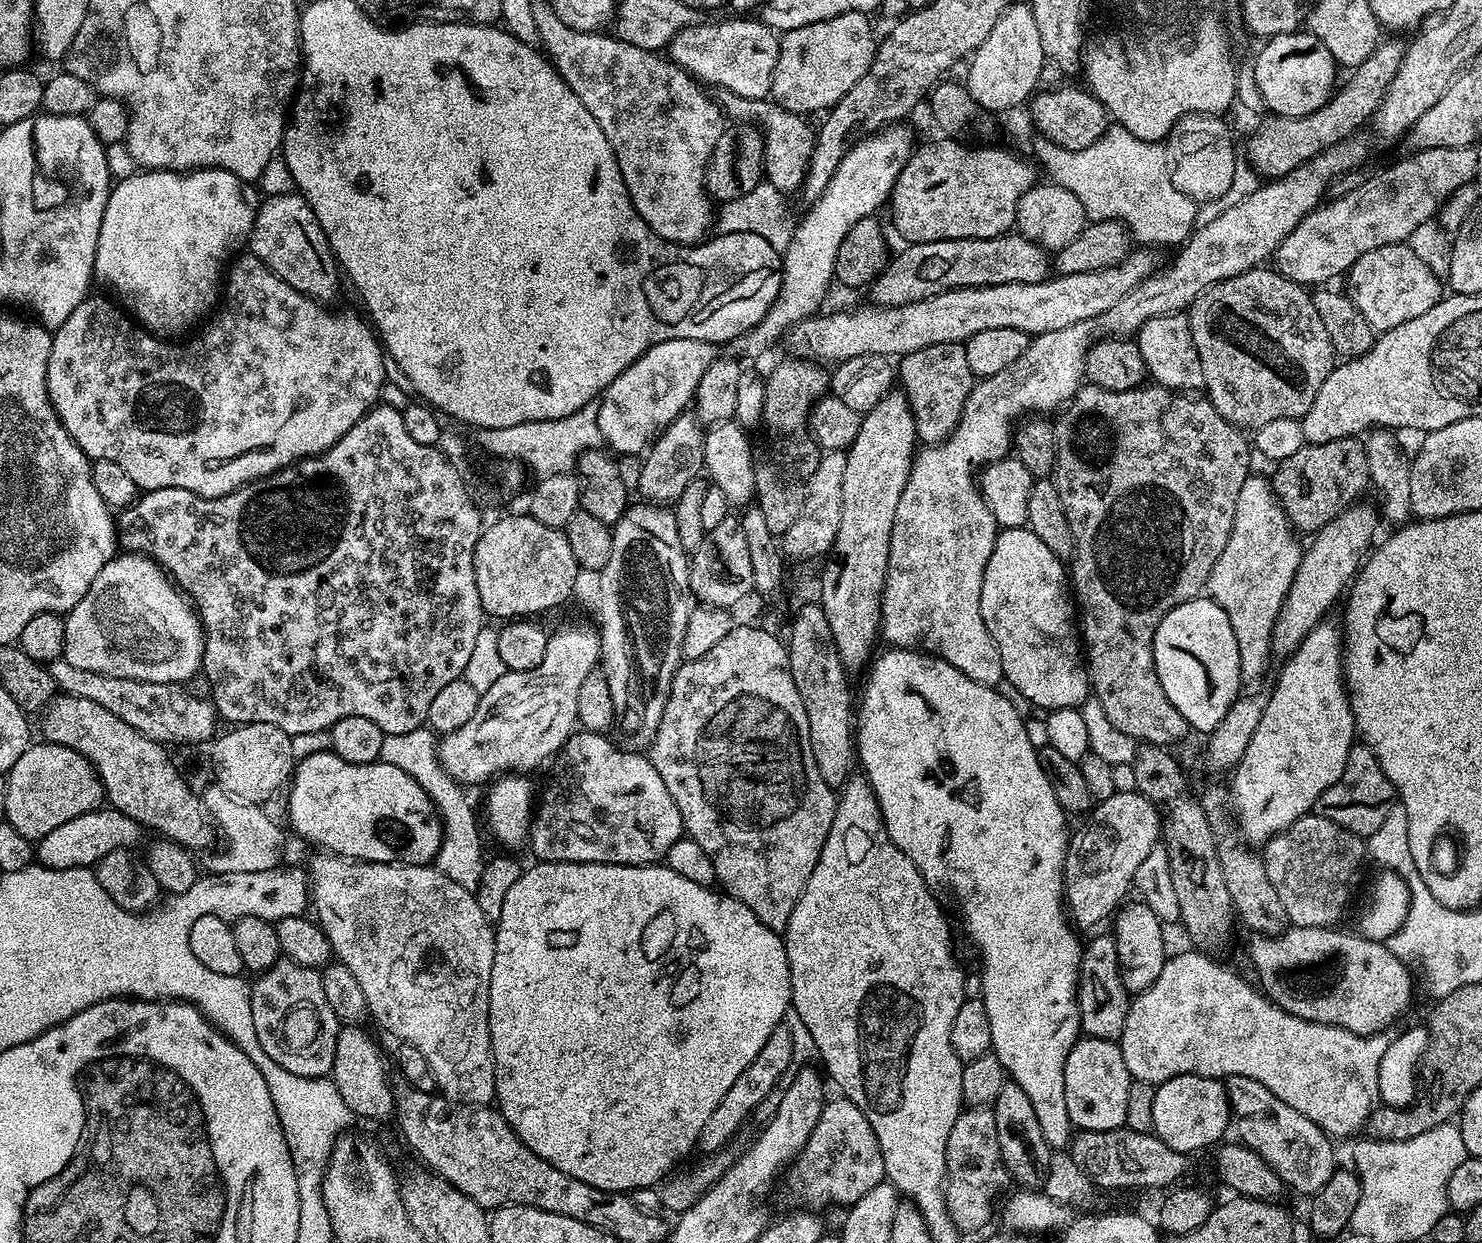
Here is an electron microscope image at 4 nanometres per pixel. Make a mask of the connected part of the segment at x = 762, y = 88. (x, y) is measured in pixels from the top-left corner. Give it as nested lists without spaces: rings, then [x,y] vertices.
[[[756,18],[732,19],[736,20],[692,24],[668,43],[667,55],[689,76],[705,85],[713,84],[713,89],[733,92],[742,98],[765,99],[772,91],[774,66],[778,62],[780,42],[777,33]]]

